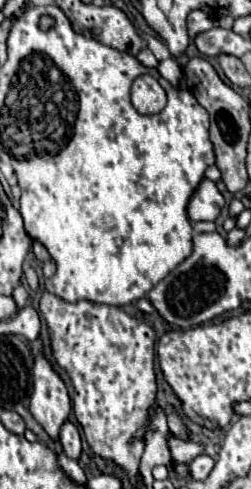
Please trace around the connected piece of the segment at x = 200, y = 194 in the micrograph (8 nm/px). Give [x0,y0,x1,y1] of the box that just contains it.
[186,179,224,221]

